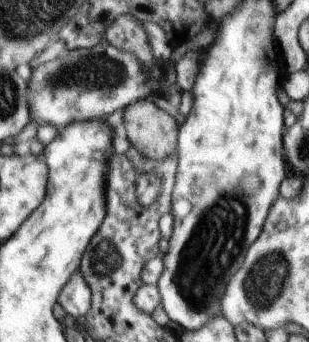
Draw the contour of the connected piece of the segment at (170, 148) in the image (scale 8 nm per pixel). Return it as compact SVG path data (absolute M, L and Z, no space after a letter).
M151 99L136 101L124 110L127 139L133 148L157 162L175 155L180 128L175 118Z

